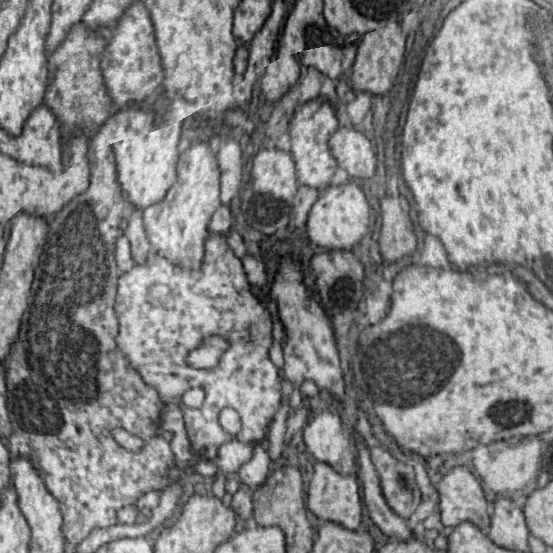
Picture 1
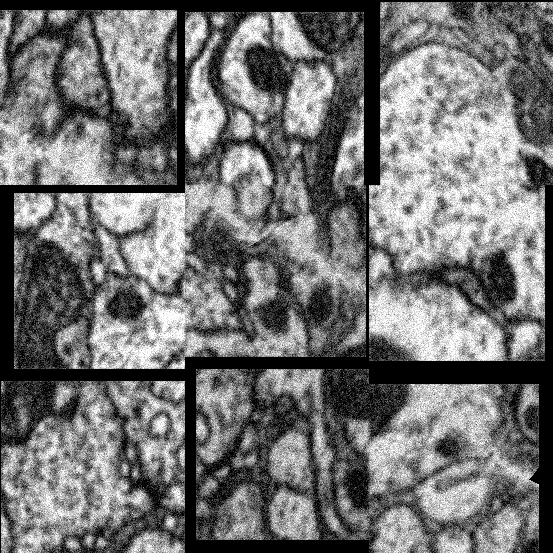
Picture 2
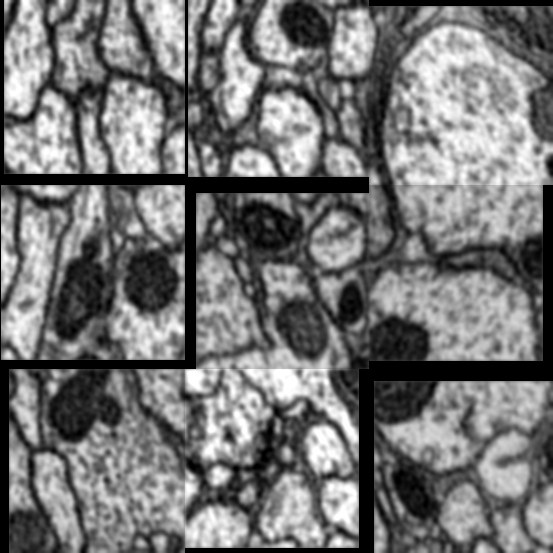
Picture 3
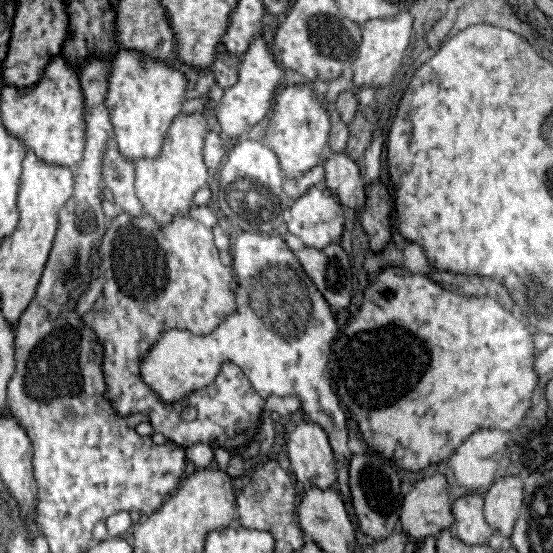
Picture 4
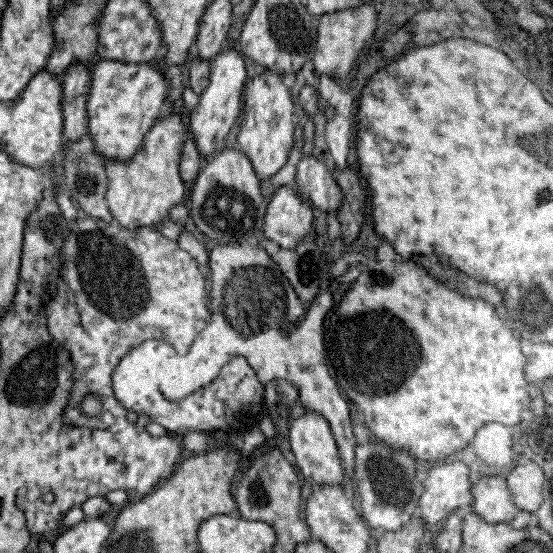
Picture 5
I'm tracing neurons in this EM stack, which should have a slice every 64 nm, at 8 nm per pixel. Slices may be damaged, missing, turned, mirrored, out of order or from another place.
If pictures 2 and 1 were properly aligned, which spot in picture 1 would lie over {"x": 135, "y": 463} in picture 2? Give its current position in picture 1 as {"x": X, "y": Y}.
{"x": 175, "y": 431}

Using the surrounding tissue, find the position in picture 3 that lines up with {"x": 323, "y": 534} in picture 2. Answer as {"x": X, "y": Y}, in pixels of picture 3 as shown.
{"x": 388, "y": 535}

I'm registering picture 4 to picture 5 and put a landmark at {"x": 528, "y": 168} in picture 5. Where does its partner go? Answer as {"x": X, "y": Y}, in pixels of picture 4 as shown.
{"x": 537, "y": 153}

